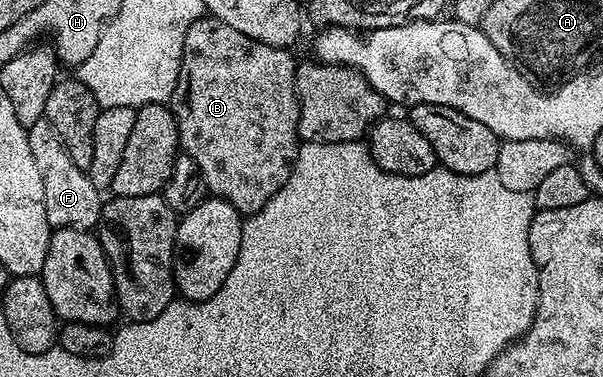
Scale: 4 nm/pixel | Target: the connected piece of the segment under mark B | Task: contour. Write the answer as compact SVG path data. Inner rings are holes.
M202 17L198 21L194 21L194 25L190 25L190 29L186 29L186 41L184 42L178 81L170 100L172 116L176 119L176 132L180 134L180 146L183 154L194 157L194 161L198 161L198 169L202 169L205 188L215 198L230 201L230 205L234 205L234 209L238 209L241 216L244 217L260 211L266 205L266 201L270 201L270 197L274 197L274 193L278 193L278 189L282 185L286 185L302 142L296 131L298 120L300 120L300 98L296 95L298 59L295 59L291 53L292 51L287 47L275 47L263 44L262 41L252 40L244 33L234 29L233 26L226 25L225 21L213 17Z

